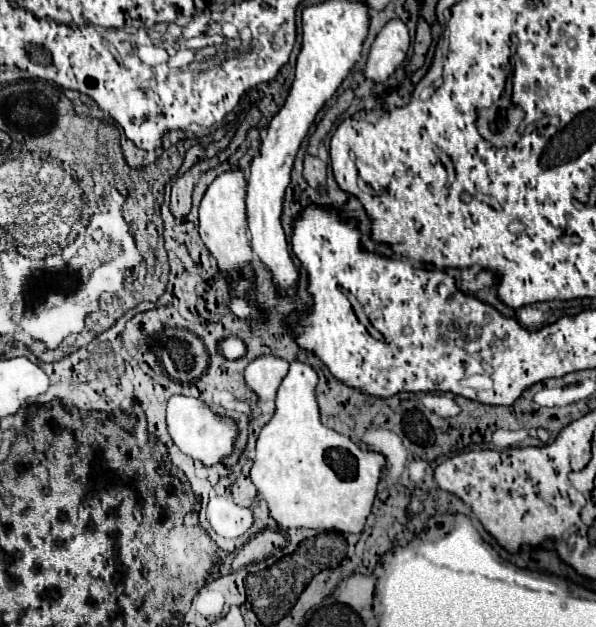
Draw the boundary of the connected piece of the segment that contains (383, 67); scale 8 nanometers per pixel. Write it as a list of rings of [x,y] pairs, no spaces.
[[[398,18],[390,20],[378,32],[370,48],[368,64],[364,68],[366,78],[374,82],[386,82],[388,76],[404,62],[408,48],[410,48],[410,34],[406,24]]]

